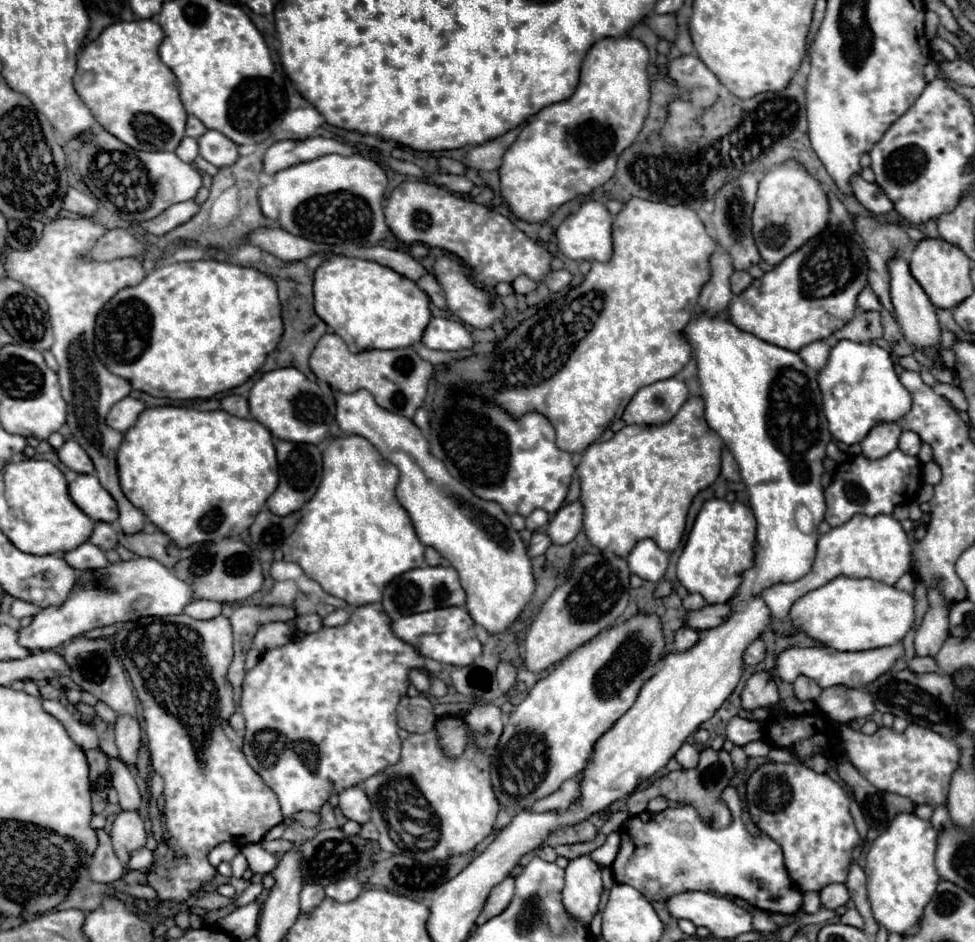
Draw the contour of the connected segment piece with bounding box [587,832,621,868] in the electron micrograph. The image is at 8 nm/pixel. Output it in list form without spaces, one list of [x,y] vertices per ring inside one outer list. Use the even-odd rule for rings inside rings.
[[[611,832],[609,836],[607,836],[607,840],[605,840],[605,844],[603,846],[599,846],[599,848],[595,848],[591,854],[587,854],[595,864],[599,864],[599,866],[611,866],[611,862],[615,860],[615,856],[617,856],[617,850],[619,850],[619,842],[621,842],[621,838],[619,838],[619,832]]]

